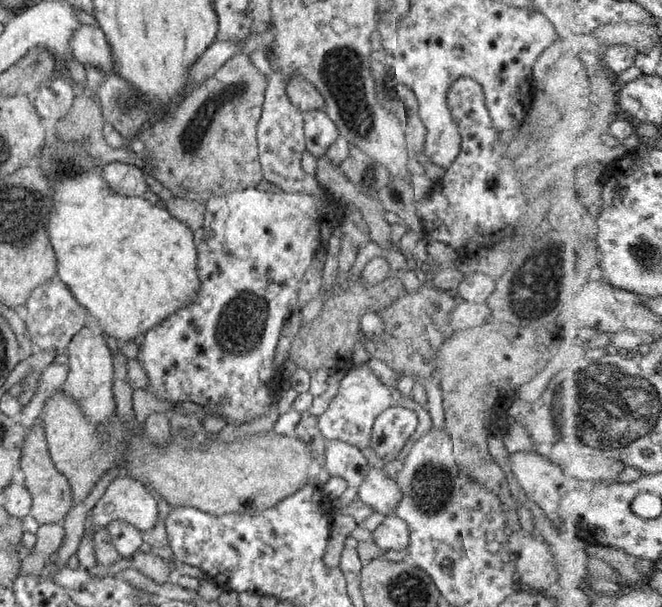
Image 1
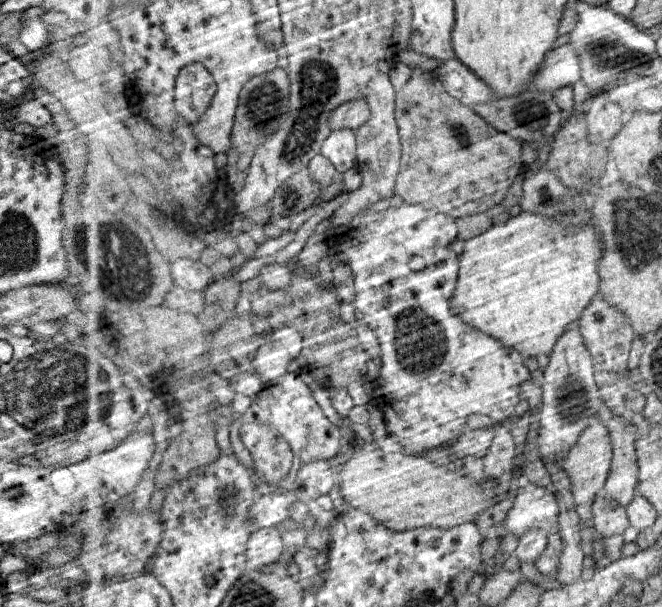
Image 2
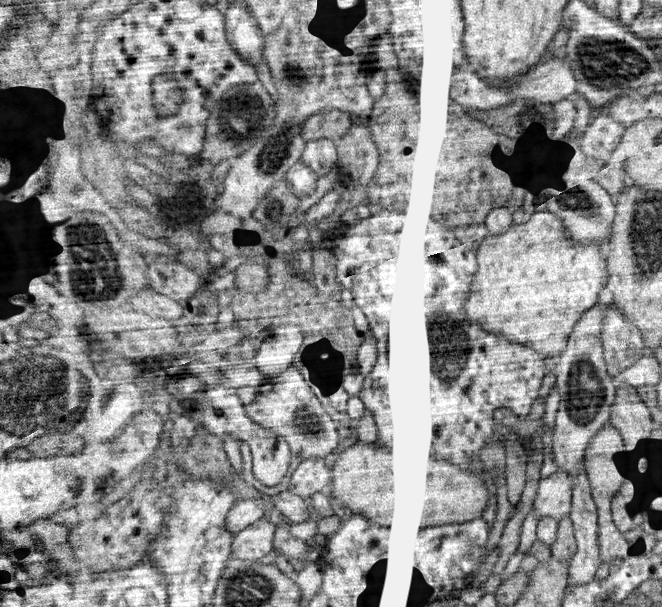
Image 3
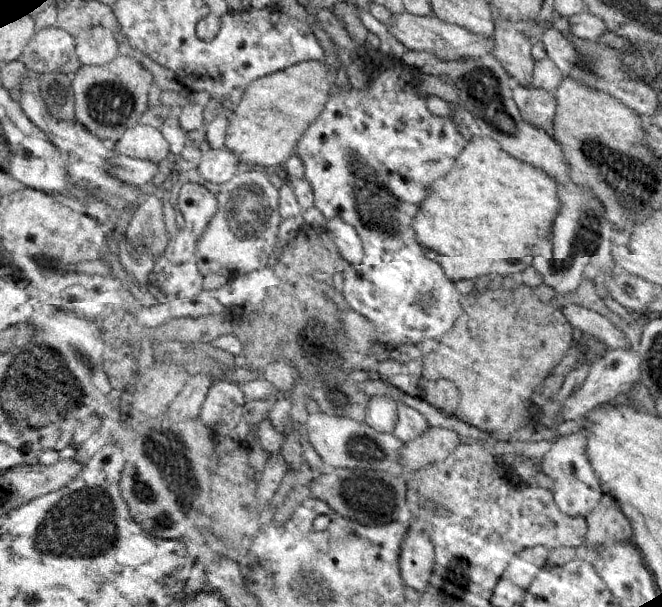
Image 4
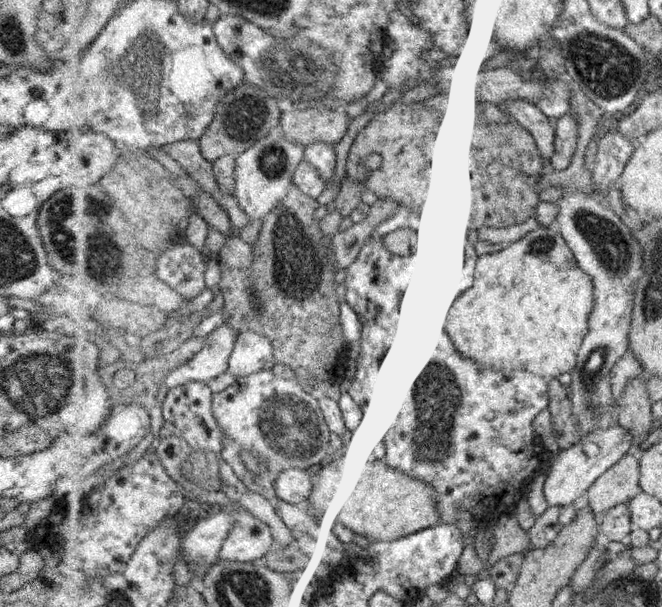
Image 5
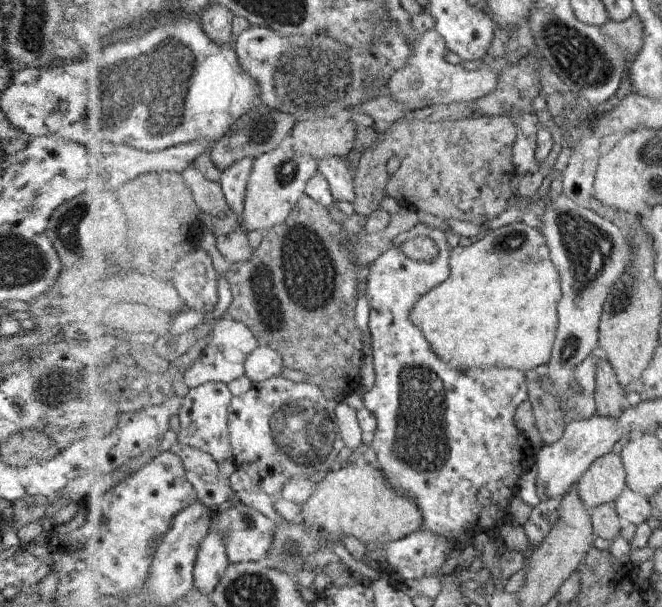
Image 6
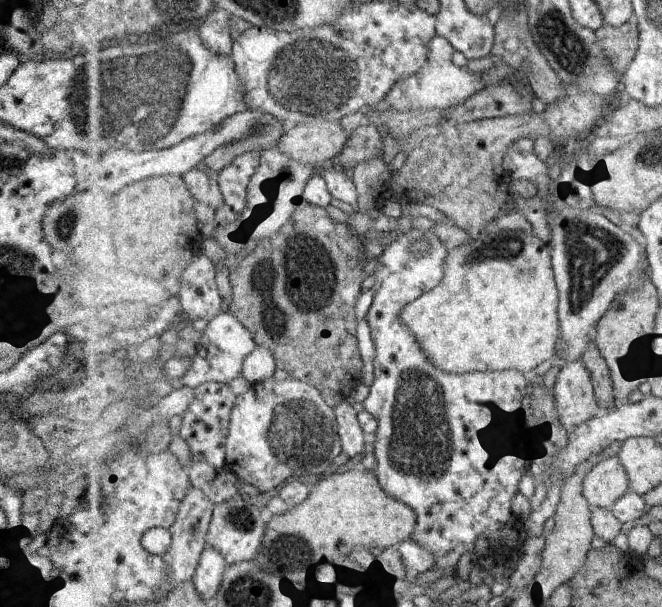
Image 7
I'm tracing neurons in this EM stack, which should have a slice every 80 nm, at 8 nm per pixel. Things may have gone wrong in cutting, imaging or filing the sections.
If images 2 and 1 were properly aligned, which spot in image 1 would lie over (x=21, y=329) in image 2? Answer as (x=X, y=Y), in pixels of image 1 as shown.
(x=641, y=342)

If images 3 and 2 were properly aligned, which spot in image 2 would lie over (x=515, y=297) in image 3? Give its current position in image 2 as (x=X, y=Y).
(x=495, y=302)

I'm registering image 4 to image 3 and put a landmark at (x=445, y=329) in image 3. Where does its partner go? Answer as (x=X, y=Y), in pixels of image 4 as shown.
(x=395, y=230)

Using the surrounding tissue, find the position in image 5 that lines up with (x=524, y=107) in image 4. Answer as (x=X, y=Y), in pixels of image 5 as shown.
(x=620, y=372)

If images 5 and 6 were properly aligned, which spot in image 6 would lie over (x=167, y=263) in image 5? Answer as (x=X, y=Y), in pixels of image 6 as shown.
(x=176, y=266)

